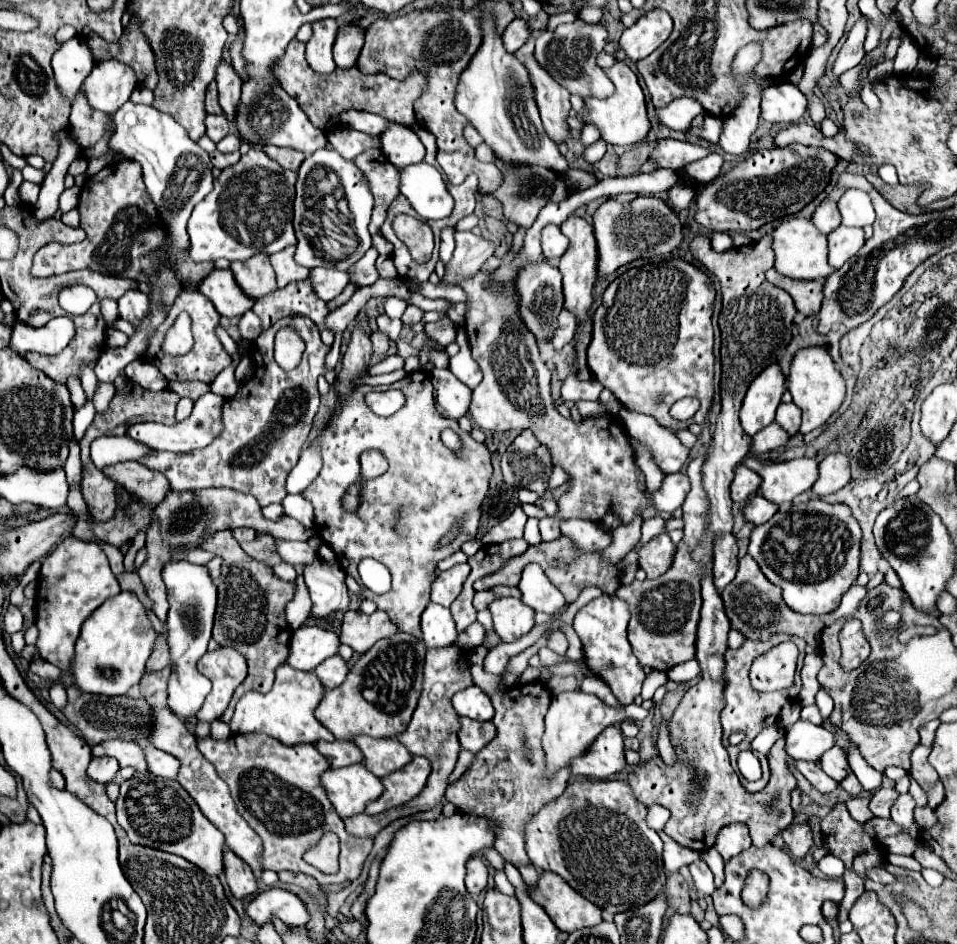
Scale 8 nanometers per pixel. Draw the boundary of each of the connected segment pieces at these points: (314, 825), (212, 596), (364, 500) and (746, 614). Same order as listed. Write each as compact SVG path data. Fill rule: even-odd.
M207 735L197 739L197 747L203 757L213 763L217 775L229 785L237 813L261 837L263 869L277 873L307 873L315 877L319 885L343 883L359 877L363 861L373 847L373 839L355 839L347 835L341 817L331 807L319 783L319 775L329 767L329 763L323 759L323 755L319 755L319 751L315 751L311 743L285 745L277 739L271 739L269 735L229 735L227 739L213 739ZM327 831L337 833L341 841L341 867L335 875L325 875L315 867L307 867L307 863L301 859L301 855L313 847Z
M167 563L163 567L163 581L167 587L169 599L169 653L171 653L171 679L169 679L169 709L183 721L189 721L201 709L207 693L211 691L211 681L207 677L197 677L197 661L205 655L207 643L211 639L215 603L217 603L217 587L213 585L205 567L191 563Z
M427 371L407 373L401 381L389 387L399 389L405 395L405 405L389 417L375 415L363 399L365 393L381 387L359 385L345 401L339 399L335 403L315 441L323 467L317 479L301 491L301 495L315 509L315 533L335 551L337 561L347 575L361 585L357 565L365 557L381 561L391 571L393 587L389 593L375 595L367 587L363 587L363 593L367 599L373 599L379 609L391 615L391 621L397 623L399 631L421 637L419 617L429 603L437 563L459 551L465 541L475 539L481 503L489 491L493 467L491 453L483 443L477 443L469 433L463 433L457 421L437 413ZM443 429L453 429L461 437L463 447L459 453L443 445ZM367 449L381 449L389 459L387 473L377 479L363 479L361 475L359 457ZM351 485L359 485L361 489L357 511L345 511L343 507L343 497ZM459 519L463 519L459 537L447 547L437 547L437 541Z
M745 555L743 559L739 559L737 577L723 589L721 597L725 601L725 613L727 613L733 629L741 631L747 639L767 641L775 633L787 633L787 635L803 637L809 645L819 647L819 635L825 627L823 619L819 615L817 617L815 615L799 615L799 613L791 611L783 603L781 595L779 595L779 587L771 585L765 579L765 575L761 573L755 559L751 559L751 555Z

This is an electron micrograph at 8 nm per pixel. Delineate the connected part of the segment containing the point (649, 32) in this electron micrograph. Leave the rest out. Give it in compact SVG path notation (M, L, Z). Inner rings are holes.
M653 9L645 13L635 25L627 27L619 39L619 47L631 61L645 59L651 55L671 33L673 21L667 11Z

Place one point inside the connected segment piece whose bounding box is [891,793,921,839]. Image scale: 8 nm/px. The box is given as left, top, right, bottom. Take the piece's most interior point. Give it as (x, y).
(902, 813)

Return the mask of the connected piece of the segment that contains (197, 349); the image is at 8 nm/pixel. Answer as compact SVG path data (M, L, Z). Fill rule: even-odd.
M183 291L183 293L179 295L179 299L175 301L175 305L173 305L169 317L165 319L163 327L159 327L159 331L155 333L155 339L151 339L151 347L147 349L147 357L149 357L149 361L151 361L155 367L159 367L159 371L161 371L167 379L197 379L197 381L213 383L213 379L215 379L225 367L229 367L229 365L233 363L231 357L229 357L229 353L223 349L221 341L215 334L215 328L218 326L219 321L220 315L205 295L201 295L199 291L189 291L189 293ZM183 311L187 311L189 317L191 317L195 345L193 345L193 349L191 349L189 353L185 353L185 355L177 355L177 357L171 357L171 355L165 355L165 353L163 353L163 349L161 349L161 343L163 343L163 341L161 341L161 339L165 337L167 329L171 327L171 323L175 323L177 315L183 313Z

